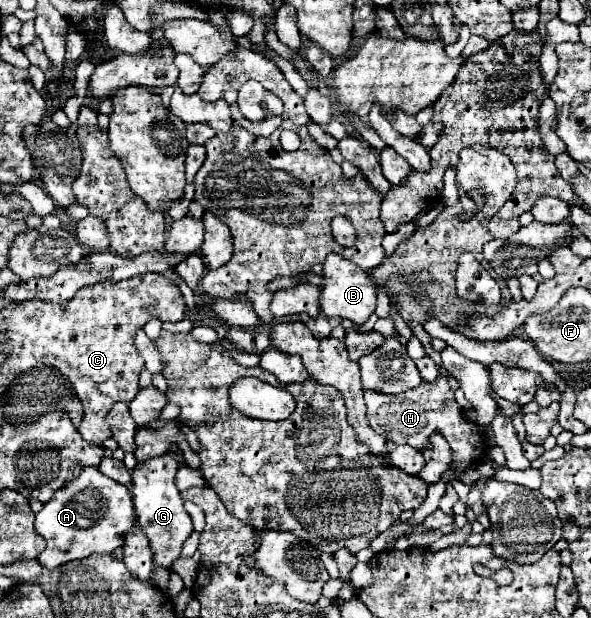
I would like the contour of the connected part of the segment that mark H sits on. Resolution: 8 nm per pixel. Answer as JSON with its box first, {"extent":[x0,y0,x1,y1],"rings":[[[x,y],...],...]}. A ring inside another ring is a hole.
{"extent":[364,377,486,467],"rings":[[[436,377],[432,383],[420,383],[416,389],[398,395],[386,395],[372,389],[364,389],[364,403],[368,409],[368,425],[394,443],[408,443],[416,449],[424,449],[428,445],[430,433],[442,433],[454,451],[454,467],[470,465],[480,461],[486,451],[486,439],[480,427],[468,421],[462,415],[460,405],[454,399],[454,391],[450,391],[446,377]]]}

